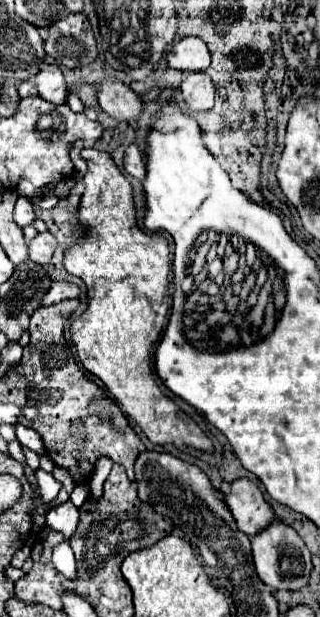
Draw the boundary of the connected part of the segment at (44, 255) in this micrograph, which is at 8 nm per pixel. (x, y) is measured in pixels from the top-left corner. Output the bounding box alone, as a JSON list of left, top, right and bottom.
[29,231,57,265]

